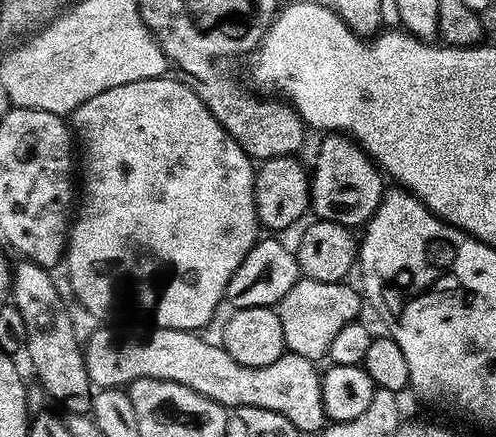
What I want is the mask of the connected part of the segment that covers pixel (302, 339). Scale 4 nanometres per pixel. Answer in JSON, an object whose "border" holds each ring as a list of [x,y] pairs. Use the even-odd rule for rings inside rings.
{"border":[[[302,277],[280,299],[276,306],[280,315],[280,328],[284,331],[286,352],[318,363],[329,354],[332,339],[340,331],[350,331],[363,323],[368,310],[368,302],[362,286],[357,280],[345,279],[338,282],[317,282],[316,279]]]}

